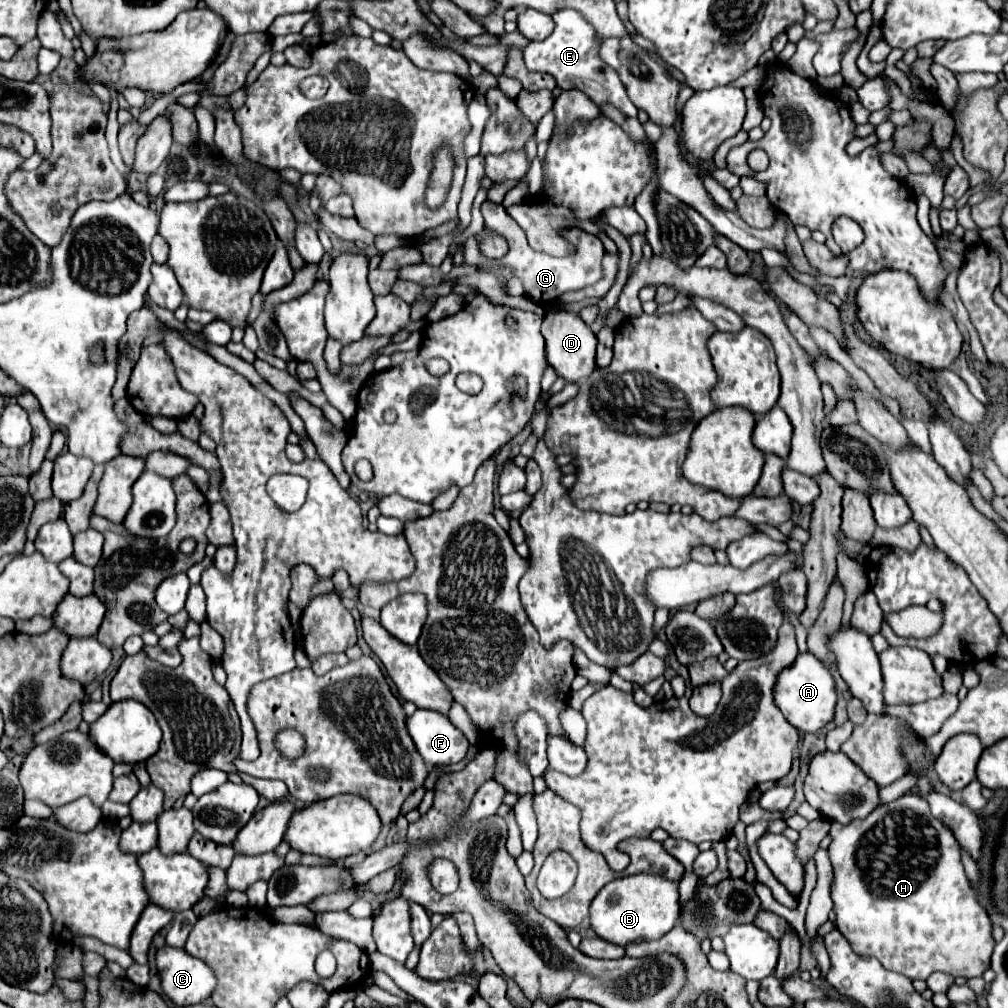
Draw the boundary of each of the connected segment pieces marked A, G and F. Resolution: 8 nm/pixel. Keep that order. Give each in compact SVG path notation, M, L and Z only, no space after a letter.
M811 652L799 654L791 666L779 672L773 698L775 698L775 706L783 712L785 720L791 726L795 726L801 732L817 732L819 728L823 728L827 722L833 720L835 702L837 702L835 680L825 662L817 660Z
M485 200L481 204L481 214L483 214L483 220L485 220L485 228L487 230L495 230L497 234L503 234L503 236L511 236L511 246L509 246L509 252L507 256L499 258L499 260L491 260L491 258L483 258L483 254L479 254L479 248L477 248L477 240L471 236L467 238L463 244L465 244L465 262L469 264L475 264L479 270L481 268L489 268L489 266L511 266L515 268L515 276L519 280L523 280L523 286L525 286L525 294L539 302L539 304L549 304L549 302L555 302L563 292L569 292L569 290L581 290L585 286L591 286L595 284L599 278L601 278L601 258L605 254L605 246L603 242L593 236L593 234L587 234L583 230L565 230L563 236L573 242L577 246L577 252L571 254L571 256L565 256L565 258L553 258L549 254L543 254L543 252L537 252L533 250L529 244L527 244L527 238L523 234L523 230L519 228L519 224L503 210L501 204L495 204L495 202L489 202Z
M417 708L415 714L407 718L407 730L427 766L457 764L467 756L469 740L445 714Z

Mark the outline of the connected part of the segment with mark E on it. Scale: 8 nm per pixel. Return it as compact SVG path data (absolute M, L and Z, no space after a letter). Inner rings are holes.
M561 10L553 16L555 20L555 30L551 32L551 36L547 36L541 42L531 42L523 56L525 56L525 64L529 70L535 72L547 72L553 74L557 84L563 90L569 88L579 88L591 94L591 98L601 104L605 100L609 100L611 104L615 104L623 114L627 116L637 116L637 108L633 106L633 102L627 98L627 92L619 80L619 76L615 74L613 68L609 68L607 64L603 64L599 60L599 48L601 44L595 38L595 30L589 22L583 20L583 16L575 10Z

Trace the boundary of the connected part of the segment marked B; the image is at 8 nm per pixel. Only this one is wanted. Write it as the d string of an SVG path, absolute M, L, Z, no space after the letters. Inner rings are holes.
M635 874L609 882L591 902L591 928L593 932L617 946L631 942L655 940L667 934L679 920L679 884L659 874Z

